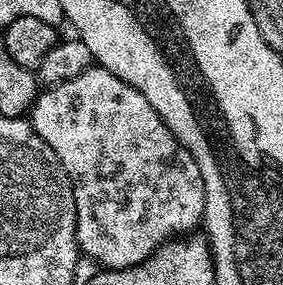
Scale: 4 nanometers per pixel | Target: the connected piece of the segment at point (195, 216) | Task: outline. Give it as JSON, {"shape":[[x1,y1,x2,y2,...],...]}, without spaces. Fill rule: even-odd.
{"shape":[[90,66,71,80,52,83,43,89,29,108,29,119,49,150,57,154,71,180,75,237,82,255,103,268,132,268,144,264,159,245,194,233,200,227,207,201,201,170,197,170,193,154,165,126,161,114,145,102,141,90,98,66]]}

